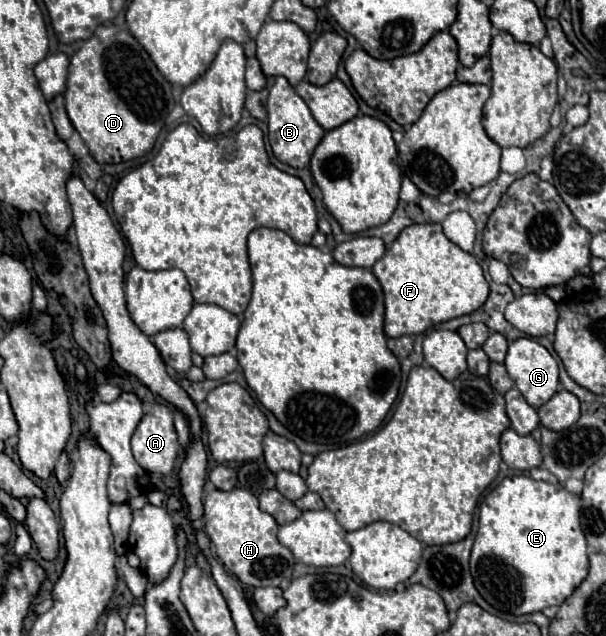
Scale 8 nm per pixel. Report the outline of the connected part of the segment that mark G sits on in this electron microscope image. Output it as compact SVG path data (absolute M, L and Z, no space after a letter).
M517 338L509 344L507 358L505 358L505 368L523 394L523 398L529 402L533 408L541 408L557 390L559 390L559 364L557 360L549 354L545 346L531 338Z

